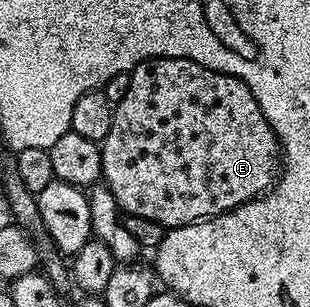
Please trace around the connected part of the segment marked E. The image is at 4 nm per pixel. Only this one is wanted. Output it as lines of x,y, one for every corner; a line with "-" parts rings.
160,57
157,60
142,61
130,70
130,86
124,95
114,105
114,118
112,119
112,131
101,141
102,150
102,177
104,183
116,195
116,203
123,214
134,217
143,217
146,221
155,221
161,227
173,227
176,225
192,225
204,217
213,217
215,213
224,213
228,209
234,209
245,201
253,200
264,193
271,185
275,184
280,173
280,146
268,119
260,111
252,91
239,77
233,77
230,73
218,73
214,69
204,67
196,61
190,61
187,57

